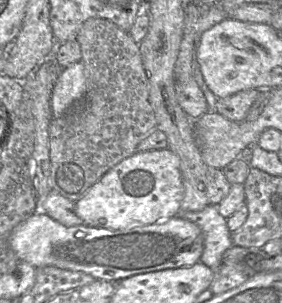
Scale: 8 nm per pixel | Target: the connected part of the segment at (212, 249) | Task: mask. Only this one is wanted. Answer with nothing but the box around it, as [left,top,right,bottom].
[180,204,232,270]

